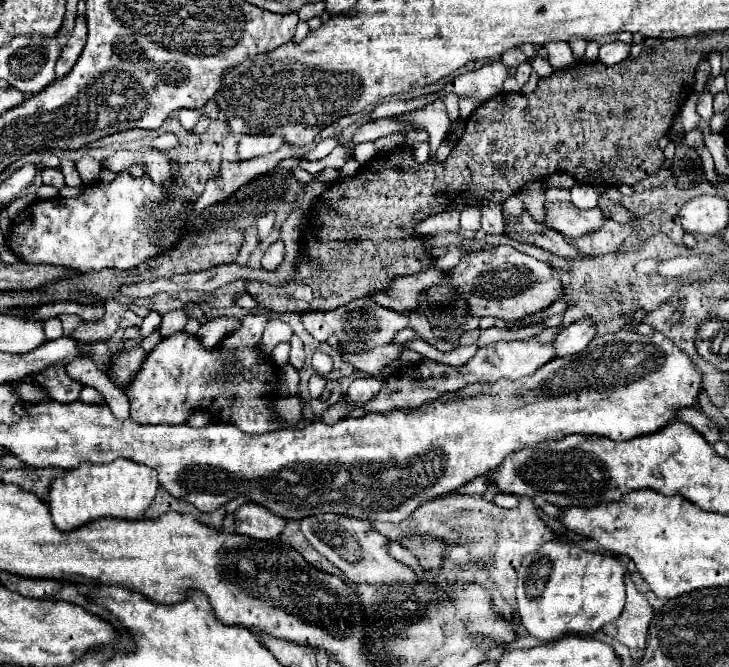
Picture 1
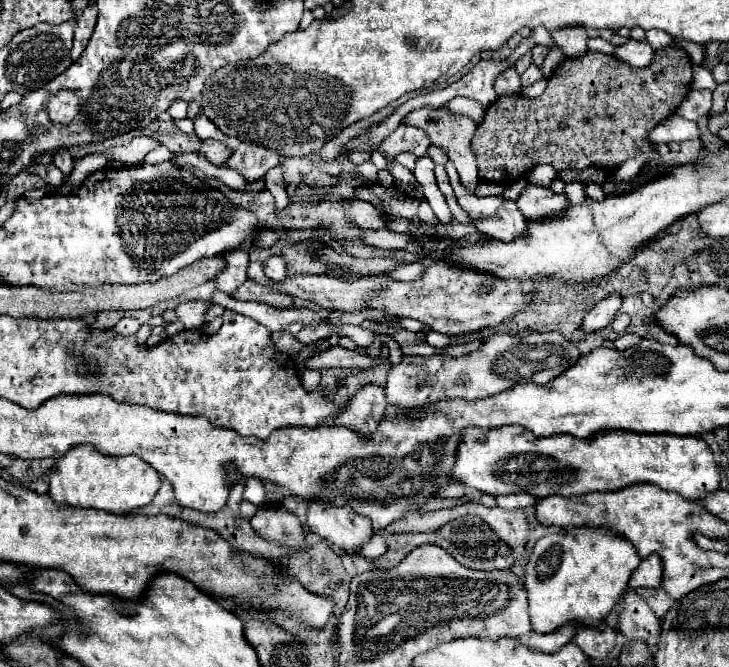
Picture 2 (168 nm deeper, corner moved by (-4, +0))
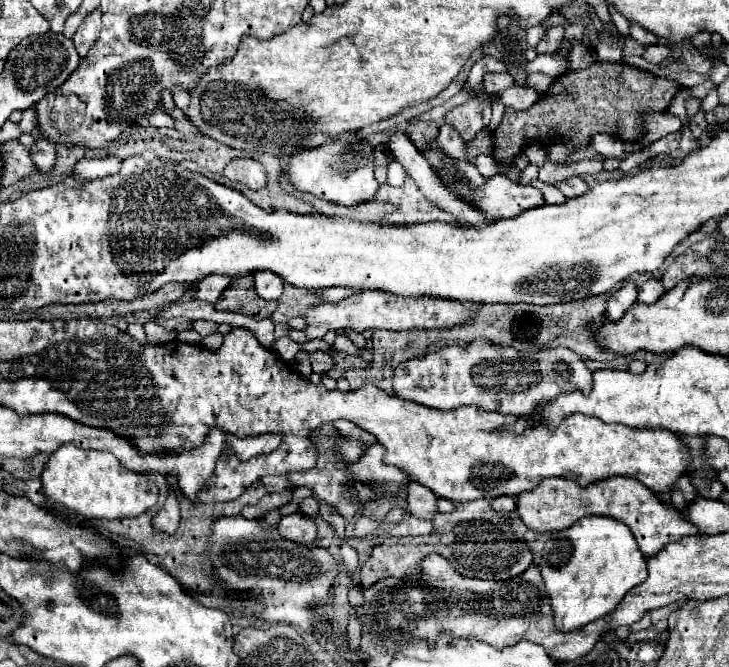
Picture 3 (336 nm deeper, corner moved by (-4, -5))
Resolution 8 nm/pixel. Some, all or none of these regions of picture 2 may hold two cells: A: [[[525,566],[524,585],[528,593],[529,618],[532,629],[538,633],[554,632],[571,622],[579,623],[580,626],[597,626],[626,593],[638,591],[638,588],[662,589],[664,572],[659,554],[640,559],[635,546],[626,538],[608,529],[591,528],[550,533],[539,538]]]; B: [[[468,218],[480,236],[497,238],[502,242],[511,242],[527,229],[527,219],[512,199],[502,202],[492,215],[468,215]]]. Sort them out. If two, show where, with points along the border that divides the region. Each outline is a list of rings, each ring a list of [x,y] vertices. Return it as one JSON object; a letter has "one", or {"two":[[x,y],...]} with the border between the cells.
{"A":{"two":[[641,559],[629,576],[627,586],[623,591],[624,594]]},"B":"one"}

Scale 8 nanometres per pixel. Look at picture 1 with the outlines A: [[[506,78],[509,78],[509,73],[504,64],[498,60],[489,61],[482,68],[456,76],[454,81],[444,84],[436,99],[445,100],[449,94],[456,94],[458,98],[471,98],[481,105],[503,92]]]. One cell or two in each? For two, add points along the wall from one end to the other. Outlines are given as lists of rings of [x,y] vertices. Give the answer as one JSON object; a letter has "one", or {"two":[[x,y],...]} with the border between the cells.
{"A":"one"}

